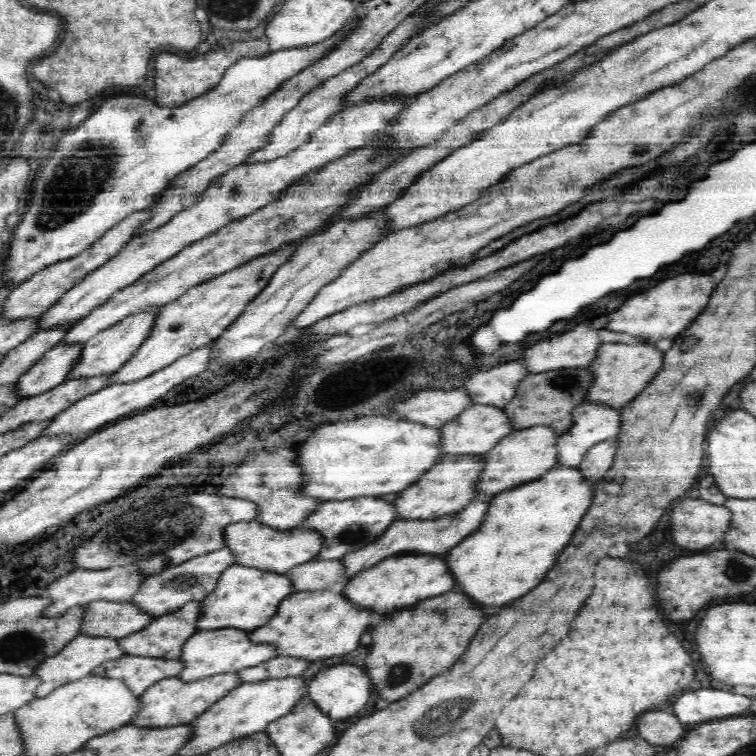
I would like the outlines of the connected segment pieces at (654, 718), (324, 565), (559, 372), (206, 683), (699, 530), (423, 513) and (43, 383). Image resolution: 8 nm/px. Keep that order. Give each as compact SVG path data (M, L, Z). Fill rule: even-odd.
M650 710L636 720L638 734L651 745L663 745L668 748L683 738L684 728L676 715Z
M312 560L296 566L286 574L294 592L338 589L343 579L343 563L336 560Z
M561 368L538 374L530 373L519 381L512 400L503 406L503 413L514 429L542 425L560 436L571 428L571 413L585 403L583 394L590 388L591 381L588 368Z
M237 672L215 674L197 681L186 682L178 676L165 678L151 684L139 696L139 711L135 713L130 724L140 728L166 728L178 725L190 725L196 717L226 696L230 689L236 688L243 682Z
M680 500L672 506L672 536L678 546L702 550L716 544L730 526L731 512L725 506L704 500Z
M443 456L420 476L416 484L398 492L398 498L394 502L396 514L404 520L436 520L446 515L446 512L458 512L458 508L466 506L466 500L471 500L480 493L472 486L475 485L483 464L483 456Z
M86 342L58 343L20 378L20 398L36 396L58 386L81 359Z

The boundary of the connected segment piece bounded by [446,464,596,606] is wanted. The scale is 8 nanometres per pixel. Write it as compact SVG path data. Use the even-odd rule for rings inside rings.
M558 464L538 480L496 494L494 504L490 506L490 512L486 514L486 520L482 522L478 532L466 536L448 552L446 562L452 576L456 578L456 584L464 594L468 594L476 604L482 606L502 606L536 588L544 580L546 572L554 566L558 552L562 552L562 548L570 542L584 512L591 505L595 486L596 484L584 481L578 467Z

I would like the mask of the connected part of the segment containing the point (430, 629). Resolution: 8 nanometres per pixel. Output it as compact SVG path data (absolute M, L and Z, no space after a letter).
M446 592L430 600L422 600L414 608L402 610L374 626L372 650L366 658L366 672L386 702L398 702L426 684L430 678L450 670L466 652L468 642L480 628L484 614L466 596Z

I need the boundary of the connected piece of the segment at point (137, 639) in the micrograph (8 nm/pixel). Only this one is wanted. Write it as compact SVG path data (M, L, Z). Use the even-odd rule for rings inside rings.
M190 601L179 609L163 613L162 616L153 616L151 623L138 632L117 639L119 647L126 655L152 657L153 659L179 660L180 649L194 633L198 632L196 621L199 617L200 602Z

